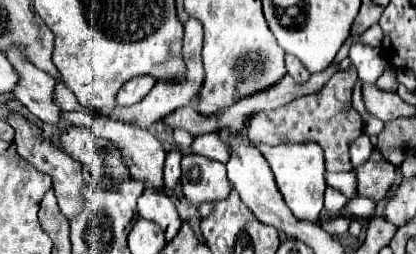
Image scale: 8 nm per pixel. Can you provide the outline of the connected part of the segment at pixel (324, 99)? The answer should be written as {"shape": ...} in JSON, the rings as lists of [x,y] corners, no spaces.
{"shape":[[[350,67],[346,71],[336,71],[318,93],[298,97],[276,111],[258,113],[258,115],[250,117],[248,123],[250,123],[252,143],[278,145],[278,143],[288,143],[288,141],[296,141],[296,143],[314,141],[322,147],[324,159],[330,165],[330,167],[326,167],[326,171],[336,171],[336,173],[354,171],[354,167],[350,163],[348,147],[354,139],[360,137],[362,119],[354,109],[348,109],[348,107],[352,101],[352,87],[354,87],[356,79],[358,77],[356,77],[354,67]]]}

